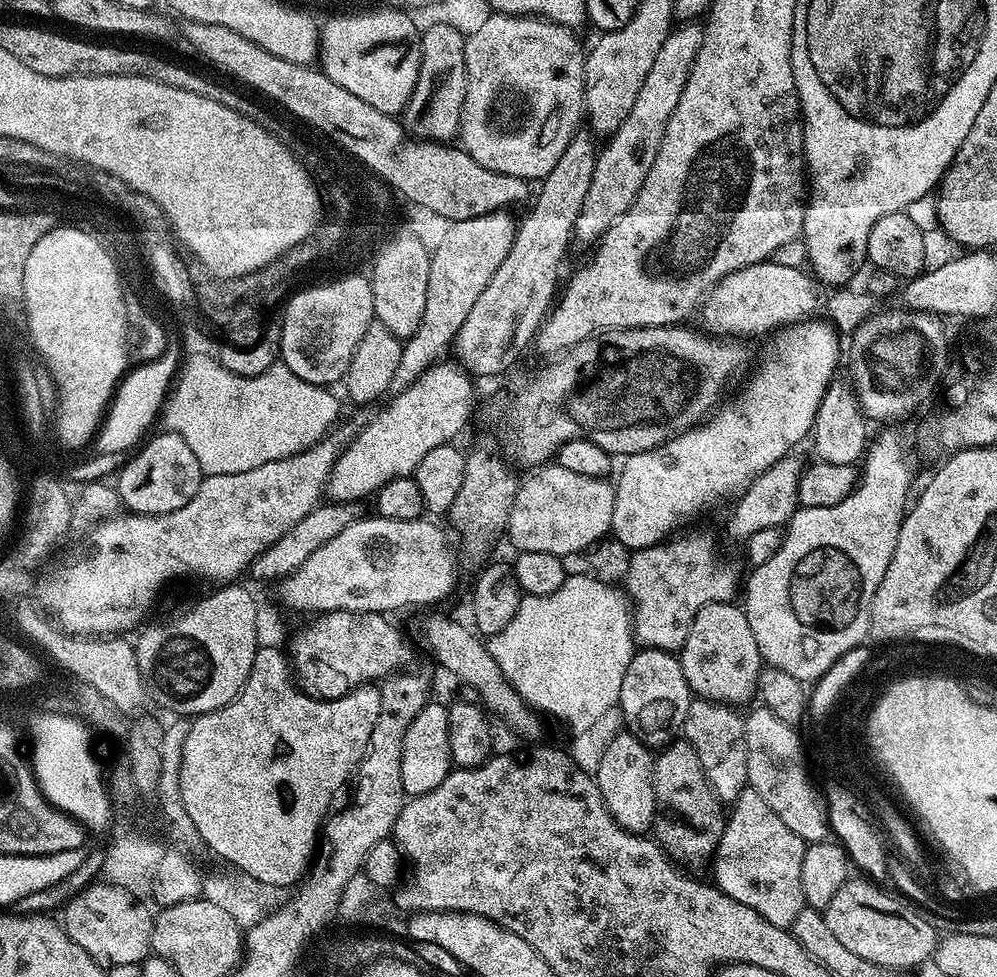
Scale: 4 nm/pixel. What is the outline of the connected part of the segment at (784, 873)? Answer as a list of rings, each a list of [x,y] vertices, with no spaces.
[[[743,788],[724,821],[724,833],[710,861],[711,879],[715,887],[734,898],[734,902],[758,910],[758,914],[762,914],[766,922],[774,922],[774,926],[791,929],[794,918],[798,918],[806,906],[802,894],[805,847],[806,841],[798,838],[798,834],[766,806],[758,790]]]

